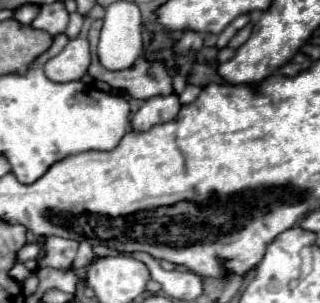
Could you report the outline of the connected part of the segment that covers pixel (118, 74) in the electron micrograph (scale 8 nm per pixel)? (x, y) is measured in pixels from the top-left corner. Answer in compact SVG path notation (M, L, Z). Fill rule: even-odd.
M101 19L93 21L89 29L89 45L91 45L91 67L89 75L97 81L107 83L113 89L127 91L133 99L151 99L155 95L169 95L173 93L171 87L171 75L165 65L165 61L147 61L137 59L133 67L123 71L107 71L97 57L97 43L99 43L99 31L101 31Z

